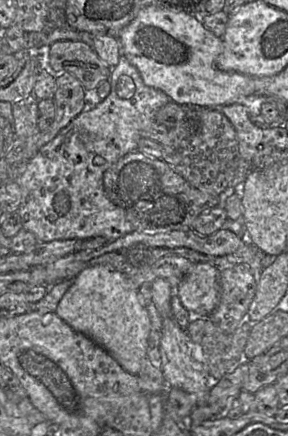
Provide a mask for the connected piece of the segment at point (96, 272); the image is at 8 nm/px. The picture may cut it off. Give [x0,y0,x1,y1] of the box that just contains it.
[55,264,151,376]

